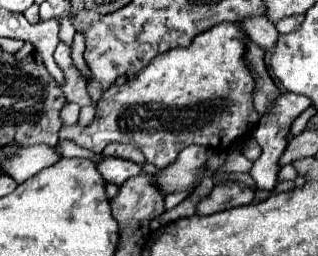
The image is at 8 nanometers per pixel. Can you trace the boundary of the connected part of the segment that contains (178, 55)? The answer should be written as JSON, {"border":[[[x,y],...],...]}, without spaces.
{"border":[[[221,22],[213,28],[209,28],[203,34],[197,34],[193,42],[187,48],[173,48],[143,68],[135,78],[127,80],[125,84],[117,86],[113,84],[96,105],[96,116],[87,128],[77,126],[65,126],[59,132],[59,138],[71,138],[79,146],[89,148],[97,154],[111,144],[111,142],[123,142],[137,146],[147,162],[155,164],[157,168],[165,168],[169,162],[177,158],[177,154],[191,146],[191,144],[203,144],[203,146],[221,146],[227,148],[237,138],[247,134],[247,130],[253,130],[259,122],[259,114],[253,106],[253,92],[255,82],[249,70],[249,64],[245,62],[249,36],[241,28],[239,22]]]}

